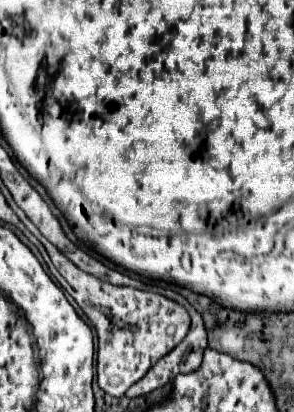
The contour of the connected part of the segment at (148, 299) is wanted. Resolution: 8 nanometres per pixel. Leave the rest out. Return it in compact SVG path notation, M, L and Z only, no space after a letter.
M51 250L51 256L59 274L75 290L75 302L97 330L97 384L109 396L123 396L129 386L141 380L155 362L167 356L187 336L189 314L181 304L155 292L103 282L77 268L59 250Z

